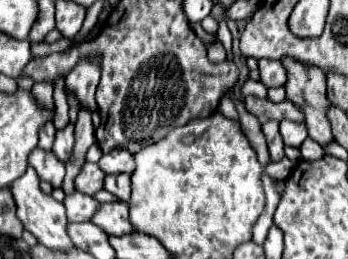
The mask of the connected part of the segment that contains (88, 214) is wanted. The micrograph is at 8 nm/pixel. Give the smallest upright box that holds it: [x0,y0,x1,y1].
[64,191,100,223]

